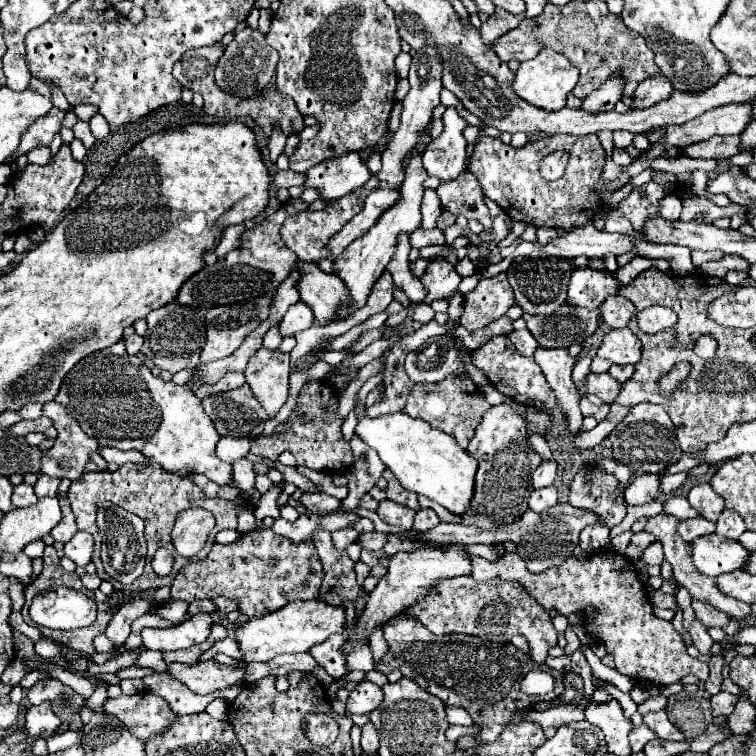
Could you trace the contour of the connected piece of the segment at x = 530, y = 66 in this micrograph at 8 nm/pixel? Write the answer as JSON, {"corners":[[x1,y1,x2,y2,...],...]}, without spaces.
{"corners":[[544,49,534,59,520,63,520,69,514,79,514,91,518,97,526,99,528,103,532,103,540,109,558,111,566,105,566,97,570,95,570,91,574,89,576,83,578,83,578,69,574,65,570,65,570,61,564,55,560,55,552,49]]}

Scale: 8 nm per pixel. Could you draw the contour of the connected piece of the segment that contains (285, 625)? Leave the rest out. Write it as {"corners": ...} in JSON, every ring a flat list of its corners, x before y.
{"corners":[[314,599,314,601,288,603,280,611,238,625,234,631,244,663,252,663,252,661,270,661,280,653,310,651,314,645,326,641,332,633,342,633,344,625,346,625,344,605,328,605,322,603,320,599]]}

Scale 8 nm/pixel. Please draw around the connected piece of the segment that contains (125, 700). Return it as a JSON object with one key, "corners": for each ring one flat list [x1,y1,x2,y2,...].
{"corners":[[140,691,132,697,120,695,118,699,108,699,104,711,118,717,130,733,142,741,164,733,176,719,166,701,150,691]]}

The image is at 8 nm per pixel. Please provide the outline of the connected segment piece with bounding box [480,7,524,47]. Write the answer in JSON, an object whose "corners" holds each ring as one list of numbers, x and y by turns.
{"corners":[[496,7,496,11,480,27,482,41,488,43,488,47,492,47,490,43,494,43,498,37,502,37,504,33,508,33,510,29,518,27,518,23,522,19,524,19,524,15,512,15,508,11,502,11,502,9]]}

